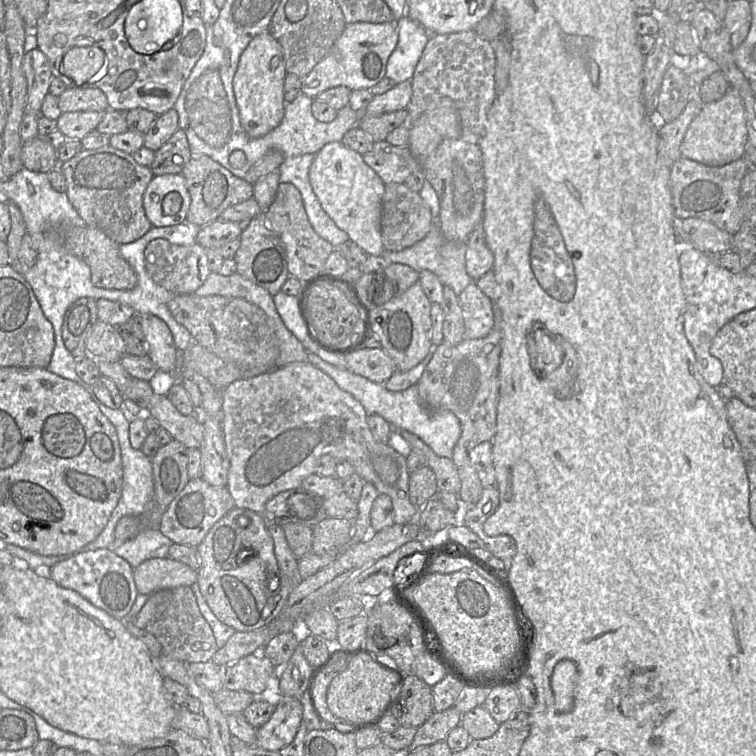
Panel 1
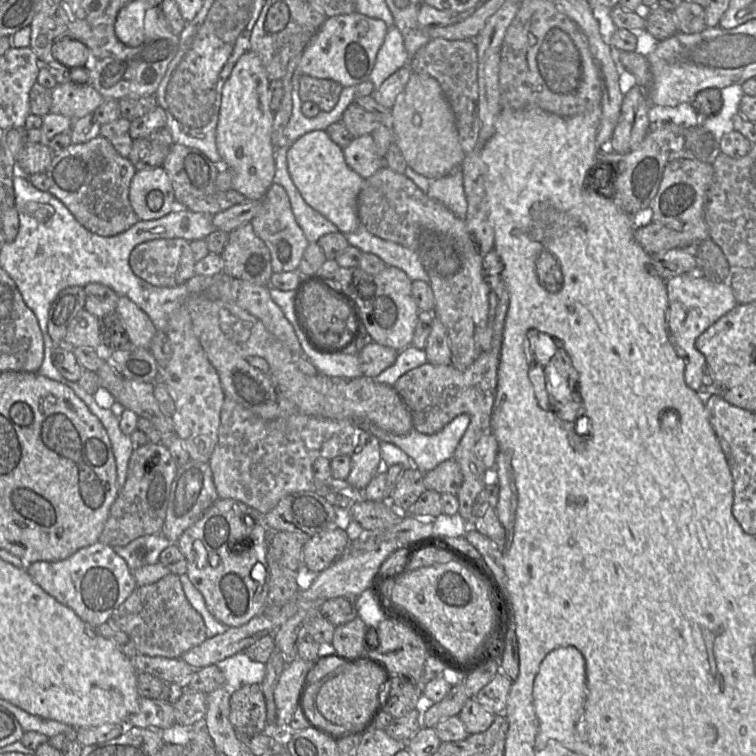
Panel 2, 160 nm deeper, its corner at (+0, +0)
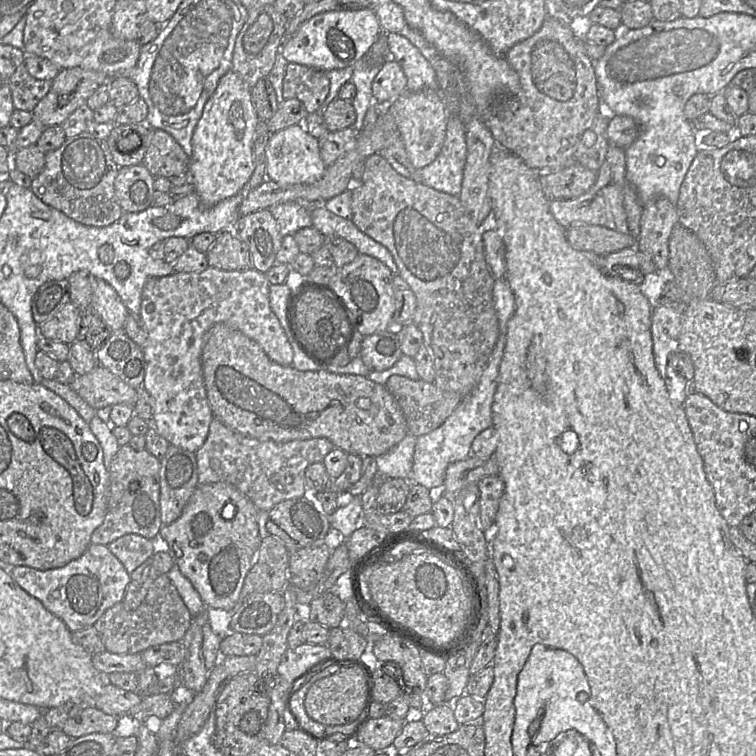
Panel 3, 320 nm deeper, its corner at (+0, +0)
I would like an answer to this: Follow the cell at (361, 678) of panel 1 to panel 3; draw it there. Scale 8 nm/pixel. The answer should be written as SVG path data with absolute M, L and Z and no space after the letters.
M355 665L337 670L314 682L305 696L304 706L311 719L334 729L342 730L342 732L334 733L343 733L352 730L361 719L365 693L365 673Z

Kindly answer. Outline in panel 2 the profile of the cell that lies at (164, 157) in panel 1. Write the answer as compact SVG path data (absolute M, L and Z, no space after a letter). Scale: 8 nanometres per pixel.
M163 127L147 137L133 139L127 158L137 170L162 167L173 144L170 131Z

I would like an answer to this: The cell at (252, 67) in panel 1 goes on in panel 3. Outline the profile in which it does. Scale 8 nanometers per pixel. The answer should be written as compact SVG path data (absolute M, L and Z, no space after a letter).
M229 70L206 102L195 127L188 174L205 206L214 206L236 195L254 172L253 137L259 117L250 90L240 75Z

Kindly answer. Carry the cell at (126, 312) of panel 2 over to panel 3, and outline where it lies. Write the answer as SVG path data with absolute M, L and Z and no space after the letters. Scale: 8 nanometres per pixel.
M98 279L90 308L100 315L111 331L123 330L130 313L115 289L102 279Z

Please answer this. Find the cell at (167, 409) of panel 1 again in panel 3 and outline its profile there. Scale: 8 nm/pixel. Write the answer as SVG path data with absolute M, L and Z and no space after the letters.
M101 365L89 373L75 375L68 385L94 409L121 403L134 405L137 399L136 388Z

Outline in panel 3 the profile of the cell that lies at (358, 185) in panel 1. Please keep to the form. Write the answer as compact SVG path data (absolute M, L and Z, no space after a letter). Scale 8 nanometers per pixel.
M292 125L271 134L266 146L267 178L282 185L309 183L324 173L318 139L305 131L302 125Z

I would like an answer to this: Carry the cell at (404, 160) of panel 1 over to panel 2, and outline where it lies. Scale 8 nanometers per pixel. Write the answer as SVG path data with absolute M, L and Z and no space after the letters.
M370 134L354 137L351 143L342 149L346 164L363 179L384 166L383 157L378 155Z

